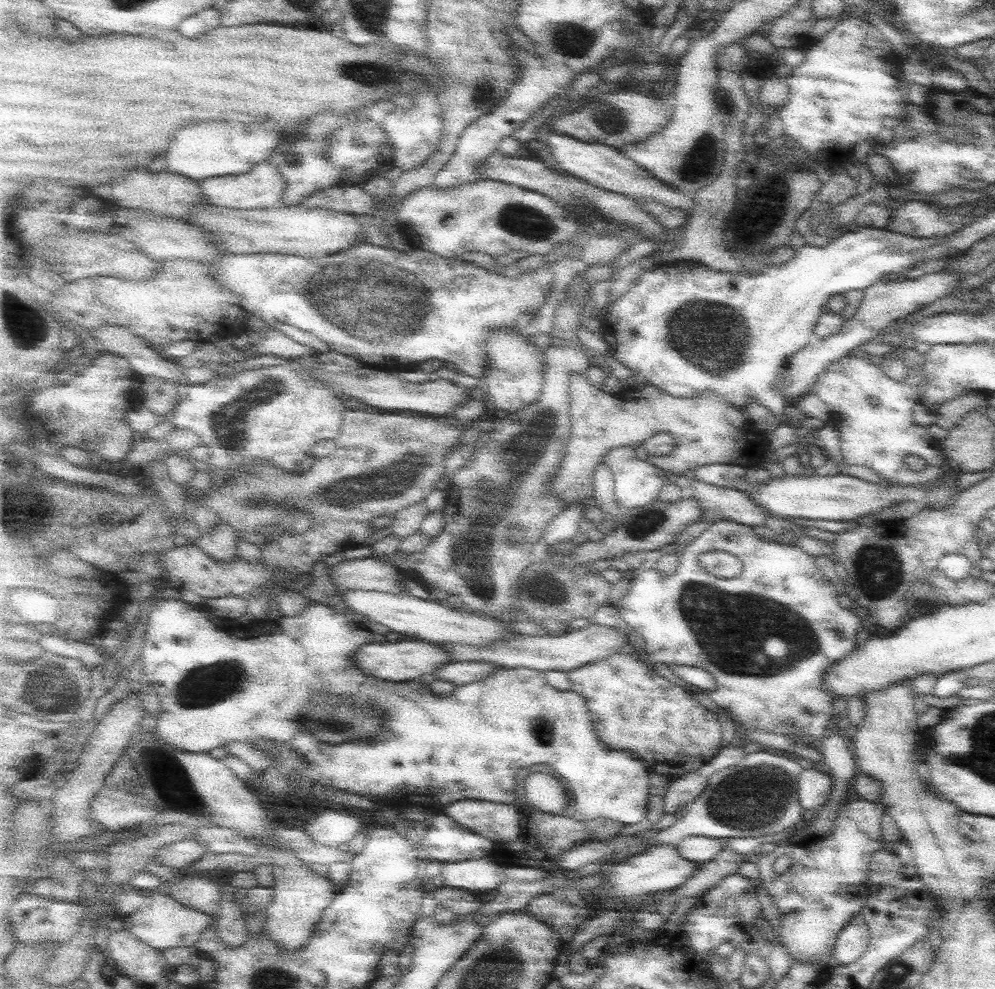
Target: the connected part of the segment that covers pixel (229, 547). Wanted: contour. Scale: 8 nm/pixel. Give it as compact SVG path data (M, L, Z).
M221 520L213 530L206 532L197 546L211 556L216 563L230 564L236 561L237 540L240 534L224 520Z

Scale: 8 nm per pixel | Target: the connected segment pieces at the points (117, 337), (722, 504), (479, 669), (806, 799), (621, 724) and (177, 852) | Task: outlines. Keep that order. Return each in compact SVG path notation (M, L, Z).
M106 326L90 332L91 339L102 343L102 350L118 354L130 361L132 369L142 377L158 376L184 387L186 367L172 362L141 336L132 335L127 329Z
M689 475L691 487L689 492L698 500L705 515L718 513L723 520L732 520L750 527L762 527L770 516L748 491L709 485Z
M451 662L442 666L440 670L436 670L433 677L422 678L420 681L446 680L456 684L457 687L484 680L494 670L497 670L496 666L486 662Z
M821 768L803 769L798 781L798 801L806 816L814 814L832 793L832 778Z
M618 652L609 658L590 662L568 673L571 689L585 698L592 722L600 741L610 749L626 749L644 761L648 771L673 781L696 771L710 762L721 748L723 728L715 712L709 710L696 695L682 686L670 682L637 654Z
M184 839L176 843L162 845L158 849L158 858L164 866L170 866L177 872L200 860L206 854L206 846L194 839Z

